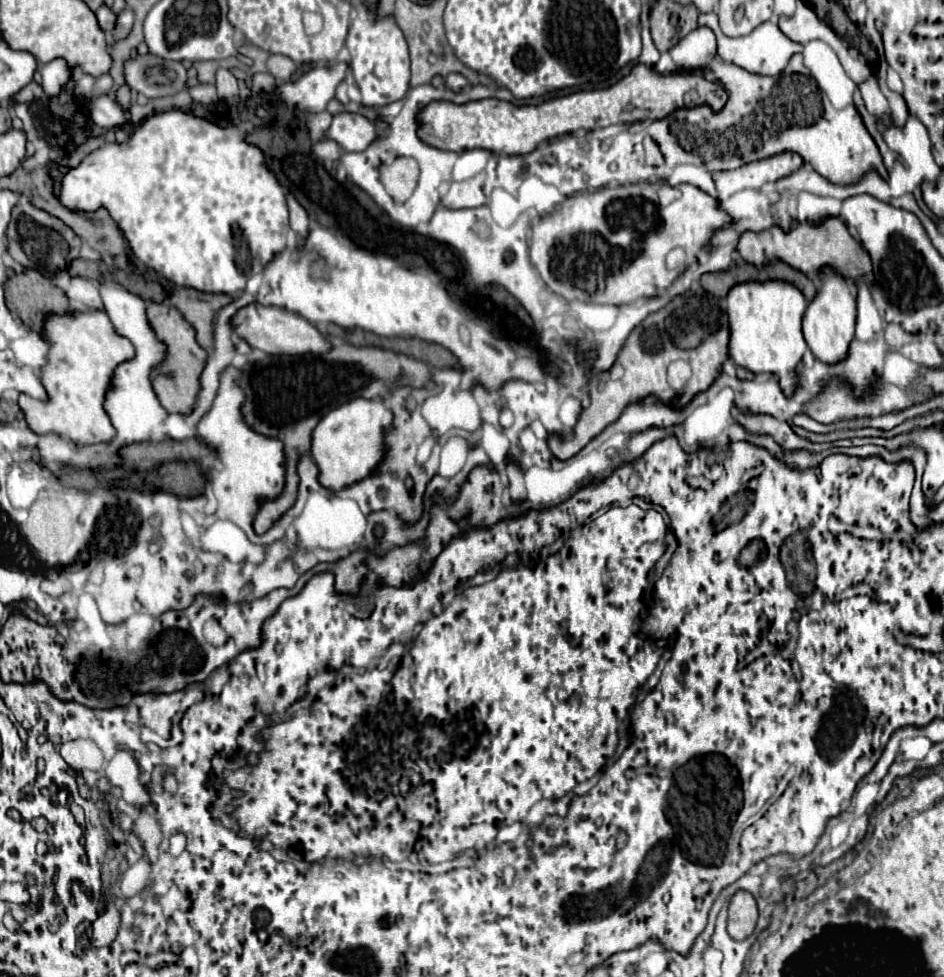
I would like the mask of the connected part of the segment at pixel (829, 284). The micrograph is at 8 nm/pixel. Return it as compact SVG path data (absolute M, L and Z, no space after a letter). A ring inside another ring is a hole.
M822 267L822 287L818 289L816 297L808 303L802 319L804 339L814 357L824 363L836 363L844 359L848 343L854 339L854 323L856 323L856 297L848 287L848 279L830 267Z

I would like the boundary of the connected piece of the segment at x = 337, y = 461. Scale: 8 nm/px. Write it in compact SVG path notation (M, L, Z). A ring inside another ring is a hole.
M352 399L336 409L332 409L328 415L320 419L320 423L312 431L312 459L318 467L318 481L322 487L338 491L346 485L352 485L366 475L378 465L378 461L384 455L384 429L392 425L392 411L388 409L386 401L382 399Z

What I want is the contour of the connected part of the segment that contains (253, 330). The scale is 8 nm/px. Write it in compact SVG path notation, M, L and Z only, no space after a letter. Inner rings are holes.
M250 303L238 309L230 321L232 331L242 337L252 349L260 349L270 355L304 355L328 351L330 343L320 335L320 331L308 323L302 315L288 313L278 307L264 307L260 303Z

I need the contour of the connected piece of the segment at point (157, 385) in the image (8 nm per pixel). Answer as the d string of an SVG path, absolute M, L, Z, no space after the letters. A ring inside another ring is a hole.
M150 301L146 315L148 315L148 323L154 329L156 337L168 349L164 361L152 369L152 375L150 375L152 389L168 413L190 413L196 393L198 393L198 377L200 377L200 371L206 361L206 351L196 343L196 337L194 337L196 331L192 329L192 325L170 303Z

